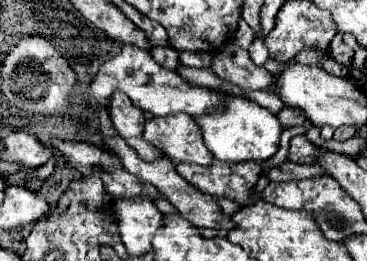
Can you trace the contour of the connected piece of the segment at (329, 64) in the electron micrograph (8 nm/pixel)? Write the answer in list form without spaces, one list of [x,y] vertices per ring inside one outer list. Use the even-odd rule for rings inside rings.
[[[326,60],[322,63],[322,70],[334,75],[336,77],[347,78],[349,76],[349,69],[341,64],[337,63],[334,60]]]

